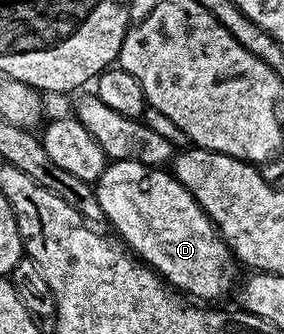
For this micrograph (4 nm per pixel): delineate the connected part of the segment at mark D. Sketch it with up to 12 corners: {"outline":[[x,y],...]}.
{"outline":[[107,163],[100,210],[171,289],[218,302],[235,261],[165,167]]}

